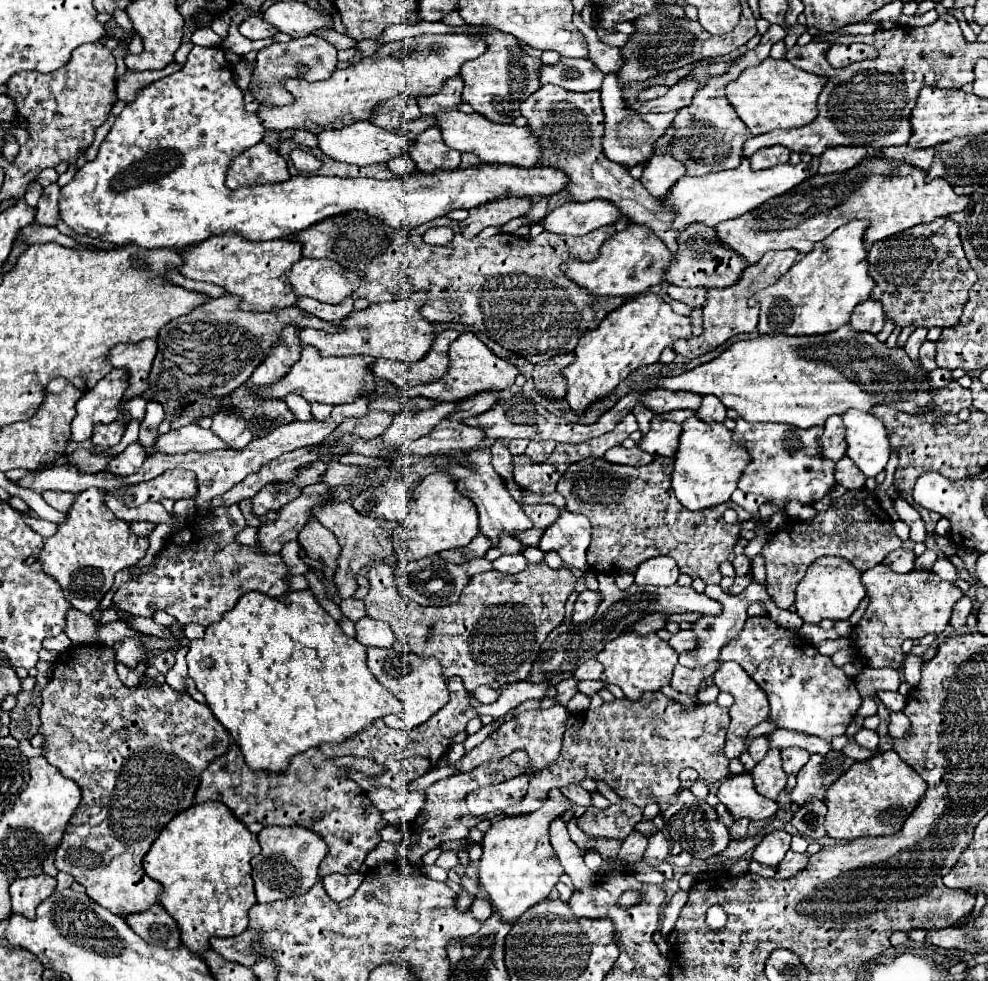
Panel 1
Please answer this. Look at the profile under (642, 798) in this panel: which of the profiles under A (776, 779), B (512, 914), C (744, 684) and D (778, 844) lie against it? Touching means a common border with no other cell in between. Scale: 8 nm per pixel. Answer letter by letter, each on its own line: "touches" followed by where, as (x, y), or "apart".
A: apart
B: touches (544, 801)
C: touches (725, 735)
D: apart

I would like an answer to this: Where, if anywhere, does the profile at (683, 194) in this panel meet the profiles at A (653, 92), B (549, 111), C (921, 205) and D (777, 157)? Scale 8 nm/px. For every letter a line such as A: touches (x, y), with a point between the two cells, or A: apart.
A: apart
B: touches (675, 216)
C: touches (763, 202)
D: touches (764, 168)

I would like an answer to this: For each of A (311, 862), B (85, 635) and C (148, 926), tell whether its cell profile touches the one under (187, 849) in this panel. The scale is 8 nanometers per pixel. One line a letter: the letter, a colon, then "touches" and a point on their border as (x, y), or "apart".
A: touches (250, 868)
B: apart
C: touches (174, 920)

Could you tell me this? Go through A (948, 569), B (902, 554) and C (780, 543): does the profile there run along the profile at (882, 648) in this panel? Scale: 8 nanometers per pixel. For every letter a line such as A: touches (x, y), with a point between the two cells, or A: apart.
A: touches (941, 577)
B: touches (895, 571)
C: touches (871, 567)

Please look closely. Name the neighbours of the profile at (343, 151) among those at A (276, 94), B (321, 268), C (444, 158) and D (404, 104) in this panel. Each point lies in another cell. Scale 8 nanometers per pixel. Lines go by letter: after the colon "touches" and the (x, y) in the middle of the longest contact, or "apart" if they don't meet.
A: apart
B: apart
C: touches (411, 146)
D: touches (379, 126)

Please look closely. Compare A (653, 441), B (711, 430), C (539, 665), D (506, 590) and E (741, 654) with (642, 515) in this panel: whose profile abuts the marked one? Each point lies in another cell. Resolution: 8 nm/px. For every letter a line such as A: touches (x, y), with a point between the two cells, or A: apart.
A: touches (663, 457)
B: touches (681, 502)
C: touches (606, 573)
D: apart
E: apart

